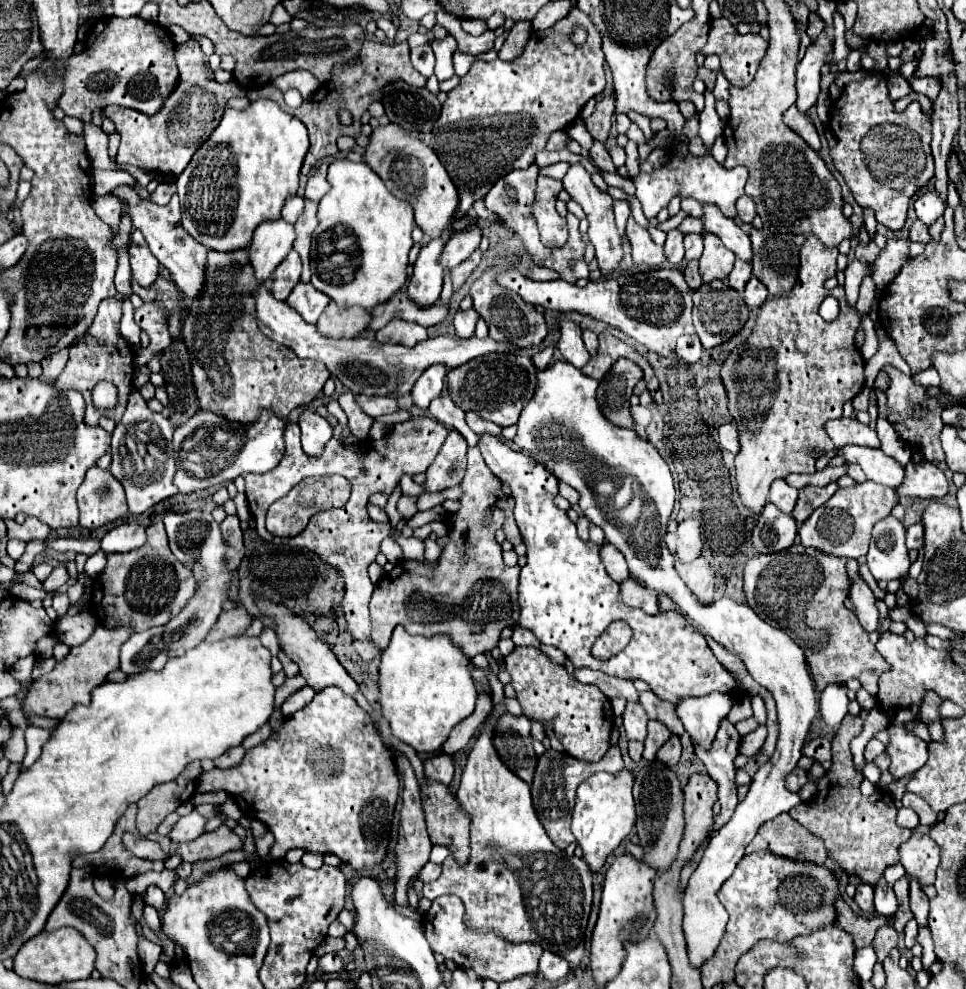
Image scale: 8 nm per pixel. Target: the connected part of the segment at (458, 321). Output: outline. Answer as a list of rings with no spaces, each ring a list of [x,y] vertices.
[[[471,308],[471,310],[457,310],[455,314],[455,330],[457,330],[457,336],[459,338],[469,338],[469,334],[475,332],[475,322],[477,322],[479,314]]]

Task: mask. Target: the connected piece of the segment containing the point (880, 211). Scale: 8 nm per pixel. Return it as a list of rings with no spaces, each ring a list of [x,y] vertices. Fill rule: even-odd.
[[[871,72],[865,80],[849,82],[839,100],[831,106],[829,112],[829,128],[833,130],[837,144],[831,150],[831,158],[835,168],[845,178],[853,198],[861,208],[871,208],[879,224],[889,230],[901,230],[907,218],[909,200],[915,196],[919,188],[923,188],[933,178],[933,156],[931,156],[931,118],[921,110],[917,102],[909,104],[903,114],[893,112],[893,102],[887,90],[887,76],[883,72]]]

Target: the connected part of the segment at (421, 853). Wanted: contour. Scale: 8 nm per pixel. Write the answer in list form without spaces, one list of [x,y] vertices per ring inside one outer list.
[[[399,756],[397,760],[399,772],[405,778],[405,788],[403,788],[403,808],[401,808],[401,820],[399,820],[399,836],[397,836],[397,846],[395,846],[395,864],[397,864],[397,874],[395,874],[395,904],[399,906],[409,906],[407,900],[407,884],[411,876],[415,876],[421,866],[427,864],[429,852],[433,844],[429,842],[427,830],[425,830],[425,820],[423,820],[423,810],[421,810],[421,794],[419,794],[419,784],[413,774],[413,768],[405,756]]]

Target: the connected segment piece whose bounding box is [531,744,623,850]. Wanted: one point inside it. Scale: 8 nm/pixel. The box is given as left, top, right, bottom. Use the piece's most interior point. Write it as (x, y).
(557, 776)

